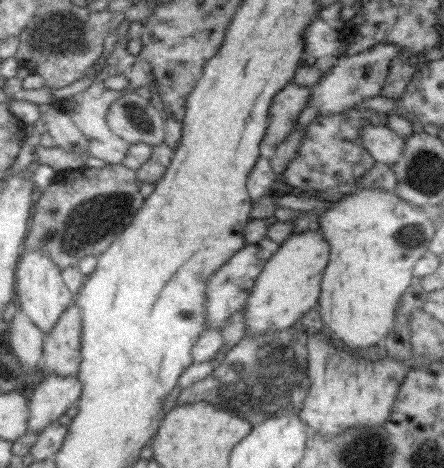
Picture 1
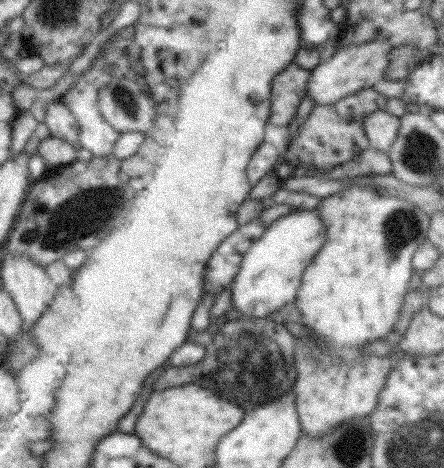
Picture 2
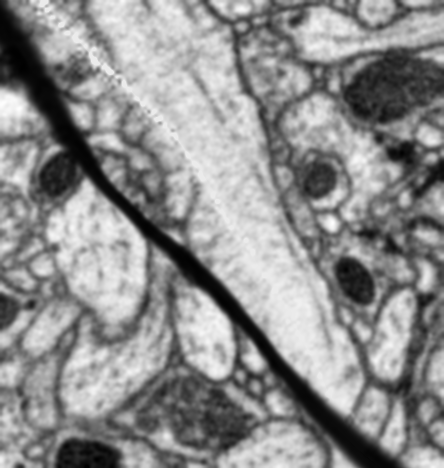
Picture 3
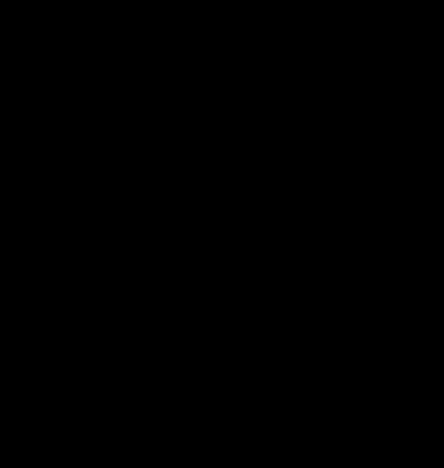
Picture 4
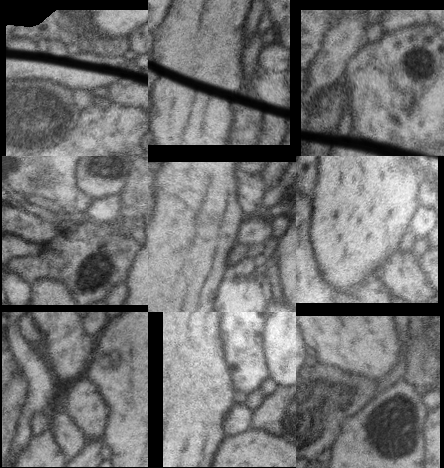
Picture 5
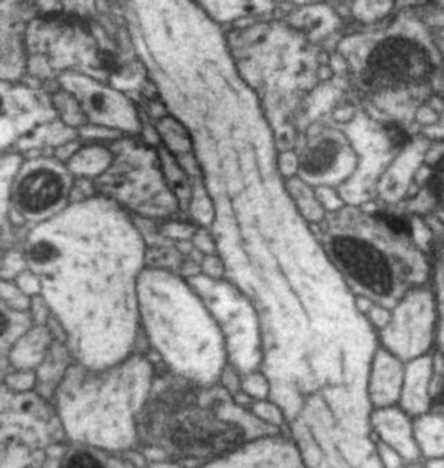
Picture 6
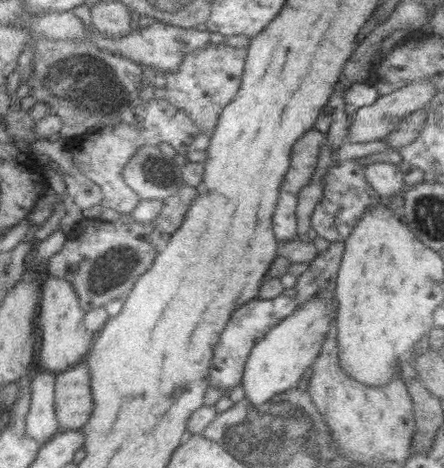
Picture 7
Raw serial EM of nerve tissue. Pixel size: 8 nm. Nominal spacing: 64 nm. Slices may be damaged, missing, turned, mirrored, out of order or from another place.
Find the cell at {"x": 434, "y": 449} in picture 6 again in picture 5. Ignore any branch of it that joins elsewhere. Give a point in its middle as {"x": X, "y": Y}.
{"x": 42, "y": 462}

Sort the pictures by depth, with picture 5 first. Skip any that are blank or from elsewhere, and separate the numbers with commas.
5, 3, 7, 6, 1, 2

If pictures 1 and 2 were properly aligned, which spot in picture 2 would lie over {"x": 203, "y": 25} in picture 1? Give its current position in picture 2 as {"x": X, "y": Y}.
{"x": 198, "y": 14}

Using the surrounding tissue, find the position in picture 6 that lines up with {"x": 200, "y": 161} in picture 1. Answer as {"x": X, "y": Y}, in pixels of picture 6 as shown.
{"x": 259, "y": 193}

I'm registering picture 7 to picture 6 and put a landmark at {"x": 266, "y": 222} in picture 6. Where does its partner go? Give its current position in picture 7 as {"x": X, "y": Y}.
{"x": 216, "y": 236}

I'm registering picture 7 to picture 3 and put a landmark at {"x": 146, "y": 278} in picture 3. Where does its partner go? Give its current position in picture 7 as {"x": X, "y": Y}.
{"x": 341, "y": 318}

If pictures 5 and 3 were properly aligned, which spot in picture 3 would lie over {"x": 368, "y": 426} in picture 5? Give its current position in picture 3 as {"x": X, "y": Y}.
{"x": 119, "y": 456}

